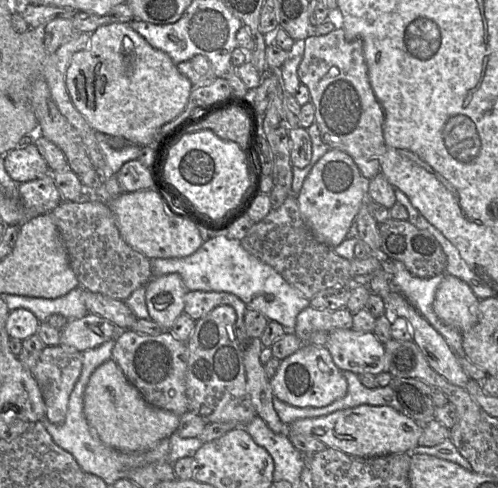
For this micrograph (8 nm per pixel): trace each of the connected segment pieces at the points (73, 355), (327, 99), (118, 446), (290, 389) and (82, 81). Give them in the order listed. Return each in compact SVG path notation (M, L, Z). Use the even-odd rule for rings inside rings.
M64 346L42 350L31 370L45 403L45 416L53 424L64 423L69 397L82 370L82 354Z
M342 27L326 35L307 37L298 77L301 84L307 86L310 91L311 102L315 108L315 122L323 142L330 149L340 150L351 156L366 181L379 174L381 158L385 152L384 111L372 87L368 66L359 43L348 41Z
M112 358L91 374L84 391L84 414L101 442L121 452L152 448L160 440L169 438L176 432L180 419L171 411L147 403Z
M303 344L298 351L282 360L270 383L275 398L299 408L325 407L343 398L348 390L347 380L335 365L326 346L310 344Z
M109 23L92 32L88 47L76 52L70 60L65 80L73 104L95 132L122 137L141 147L156 143L160 128L183 112L193 90L191 81L178 70L171 57L152 47L130 23Z

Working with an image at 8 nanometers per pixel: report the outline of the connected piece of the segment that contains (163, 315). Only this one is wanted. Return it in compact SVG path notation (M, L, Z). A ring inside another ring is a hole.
M179 274L153 277L146 288L146 305L150 319L170 331L176 319L184 313L184 297L188 291Z

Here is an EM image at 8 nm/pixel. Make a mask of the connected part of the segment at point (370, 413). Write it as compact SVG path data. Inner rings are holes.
M360 405L318 418L298 419L287 425L292 433L314 437L328 448L361 458L412 452L418 446L421 426L389 406Z

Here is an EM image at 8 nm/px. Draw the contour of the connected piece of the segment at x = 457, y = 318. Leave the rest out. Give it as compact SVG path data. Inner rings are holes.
M444 273L435 295L434 312L443 322L463 333L477 323L479 302L466 282Z

